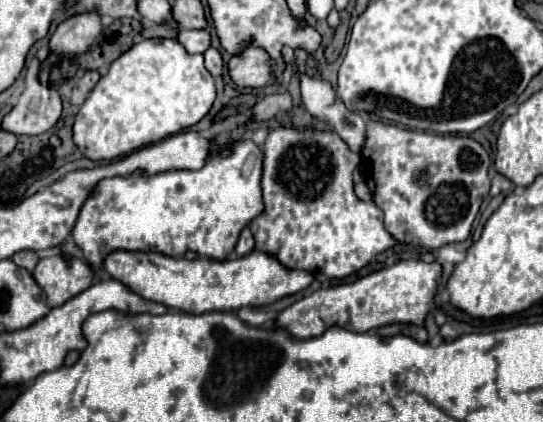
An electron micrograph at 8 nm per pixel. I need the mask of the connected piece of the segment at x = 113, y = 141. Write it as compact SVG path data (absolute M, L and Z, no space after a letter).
M144 38L128 52L124 52L118 60L114 60L110 70L98 80L74 120L74 142L90 160L114 160L194 126L210 112L214 100L214 78L212 74L208 74L202 54L188 54L178 40Z

